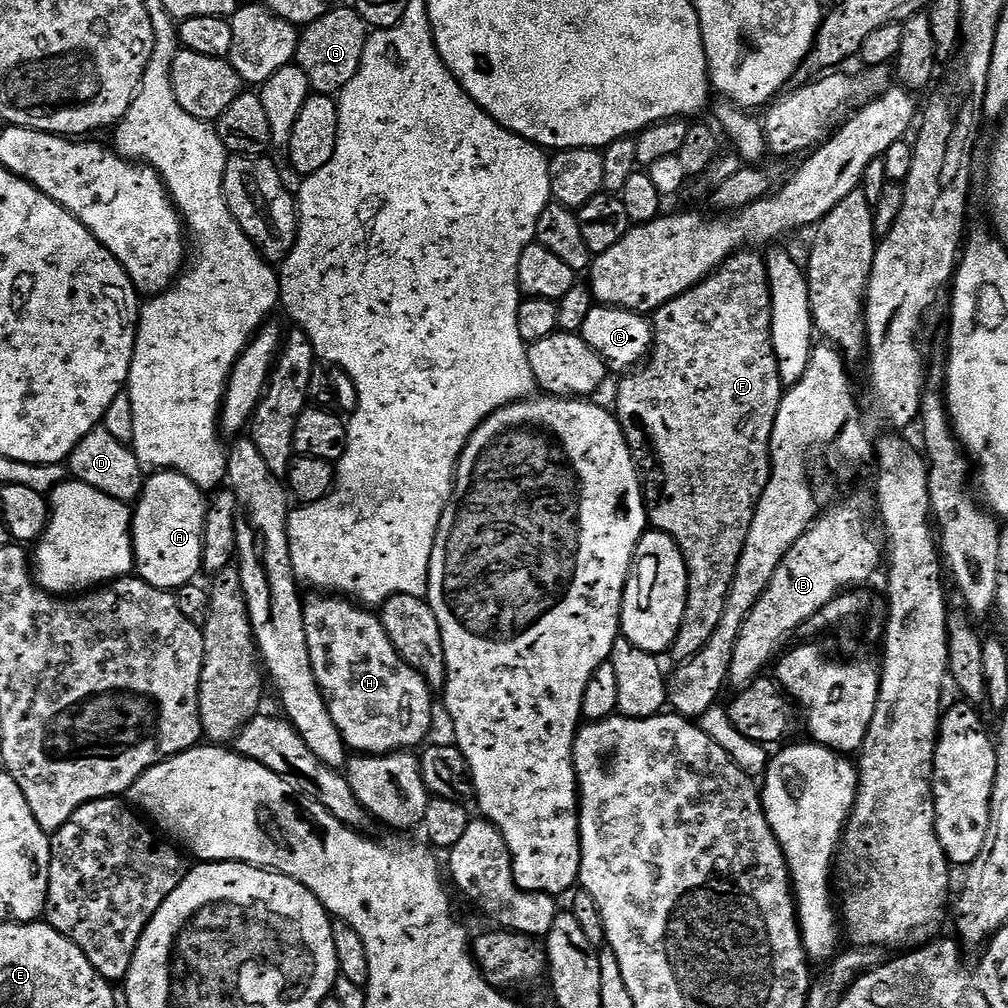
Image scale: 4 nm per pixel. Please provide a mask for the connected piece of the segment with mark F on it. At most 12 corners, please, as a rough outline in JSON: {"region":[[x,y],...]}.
{"region":[[741,250],[651,313],[616,392],[664,479],[685,662],[722,622],[786,386]]}

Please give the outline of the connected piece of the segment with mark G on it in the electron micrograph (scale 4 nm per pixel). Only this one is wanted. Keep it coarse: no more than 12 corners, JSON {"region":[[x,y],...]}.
{"region":[[355,7],[300,32],[294,63],[316,94],[358,74],[370,35]]}

